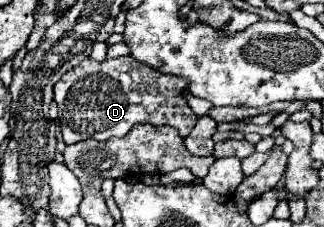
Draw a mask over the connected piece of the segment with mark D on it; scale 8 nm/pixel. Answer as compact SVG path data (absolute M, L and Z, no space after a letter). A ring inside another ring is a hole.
M132 55L118 59L108 57L104 63L96 63L86 57L54 85L62 139L66 145L72 145L84 139L124 137L136 123L148 123L154 127L170 125L176 127L184 139L194 129L198 119L184 101L186 87L188 79L164 75L150 65L136 61Z

